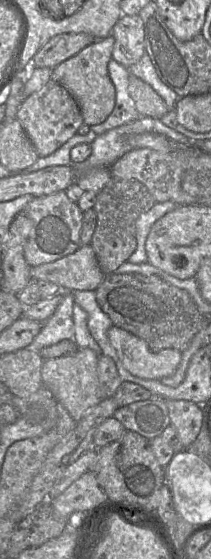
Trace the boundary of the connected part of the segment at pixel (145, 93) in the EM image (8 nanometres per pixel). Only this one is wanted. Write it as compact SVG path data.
M130 74L128 92L140 116L161 119L169 112L163 98L146 82Z

